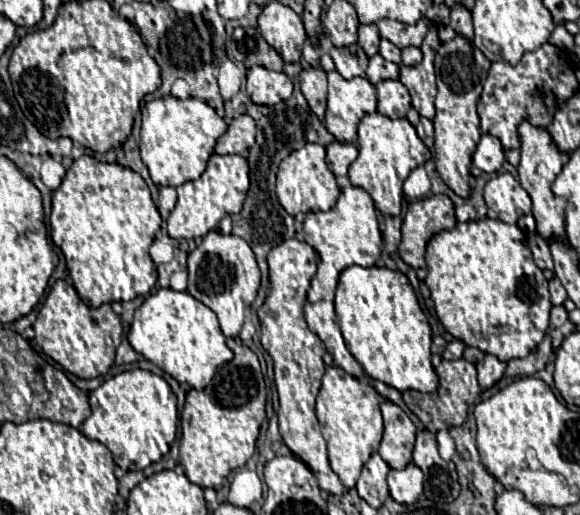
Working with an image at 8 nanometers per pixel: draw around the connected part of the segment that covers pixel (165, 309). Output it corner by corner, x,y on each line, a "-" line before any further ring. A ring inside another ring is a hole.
157,289
139,309
135,309
129,331
131,347
175,377
195,389
205,389
213,375
233,359
233,351
225,343
225,335
217,323
217,315
203,303
197,303
187,291

